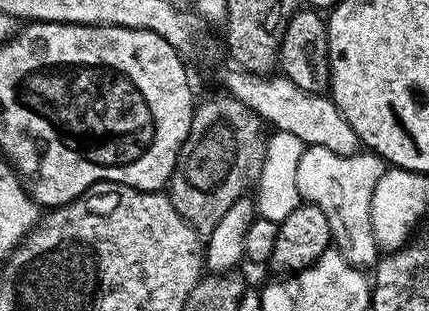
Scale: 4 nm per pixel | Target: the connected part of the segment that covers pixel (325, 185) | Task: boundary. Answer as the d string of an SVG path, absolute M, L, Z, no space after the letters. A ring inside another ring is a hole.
M308 145L299 152L297 161L297 193L306 203L318 205L330 221L335 250L350 265L368 269L377 262L378 244L370 221L370 205L374 189L384 175L386 164L378 155L357 153L339 155L319 145Z

